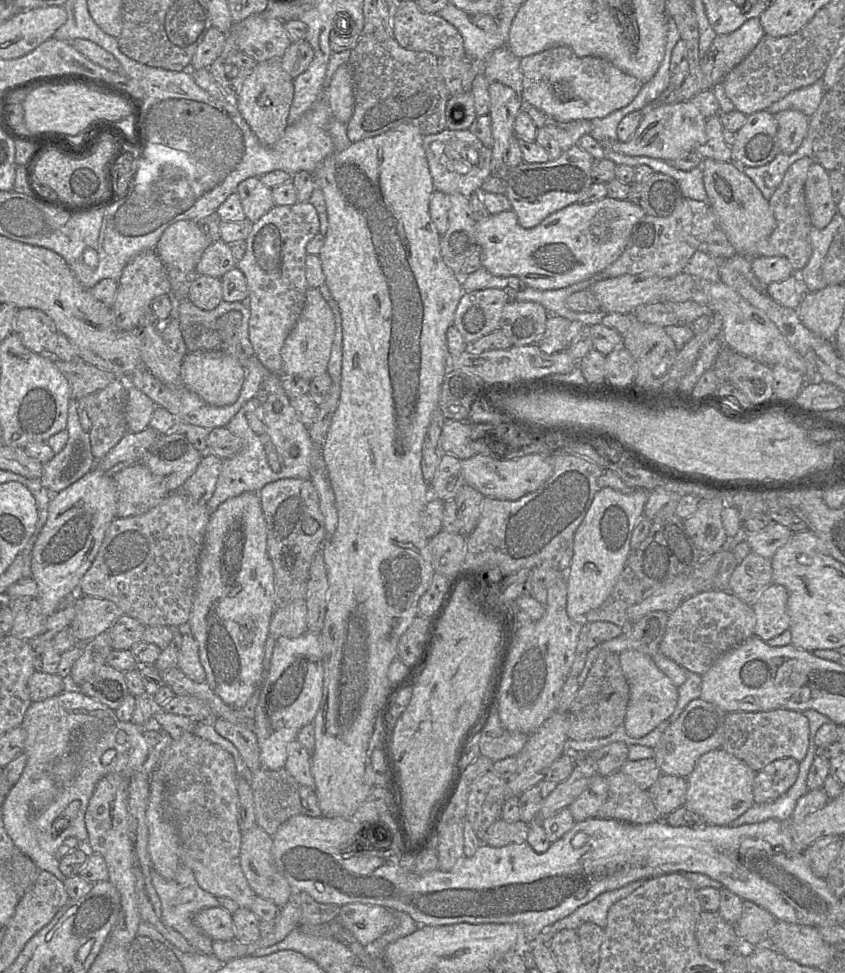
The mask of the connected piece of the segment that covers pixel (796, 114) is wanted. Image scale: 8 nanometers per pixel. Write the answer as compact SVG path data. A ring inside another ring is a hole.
M790 109L775 114L778 124L779 152L794 153L807 136L808 119L799 110Z

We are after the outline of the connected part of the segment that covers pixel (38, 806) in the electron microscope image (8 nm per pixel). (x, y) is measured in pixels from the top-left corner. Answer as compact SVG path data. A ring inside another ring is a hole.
M64 691L40 702L32 701L21 726L26 731L23 752L27 757L27 762L20 778L12 786L2 805L3 825L7 835L24 855L30 858L41 871L51 873L64 884L68 878L61 873L60 862L55 854L62 843L70 837L78 840L78 848L87 849L89 837L85 825L85 813L97 783L111 773L119 774L129 780L142 765L151 776L168 744L160 743L153 747L146 747L142 742L141 736L144 736L144 732L162 731L162 727L154 719L150 719L143 725L137 725L132 721L120 721L116 717L115 711L106 705L80 692L73 691ZM77 730L87 737L87 741L82 743L85 755L80 760L78 771L70 783L61 786L52 778L51 768L67 752L71 734Z

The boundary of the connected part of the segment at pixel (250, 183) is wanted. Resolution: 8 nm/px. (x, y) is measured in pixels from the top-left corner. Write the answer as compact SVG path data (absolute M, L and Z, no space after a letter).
M260 177L242 181L236 191L240 197L246 220L255 223L273 206L272 189L264 185Z

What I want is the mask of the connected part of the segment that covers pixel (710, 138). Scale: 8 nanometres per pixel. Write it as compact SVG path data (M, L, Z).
M719 114L706 118L706 141L694 150L702 158L711 158L721 162L733 162L731 146L723 137L724 127L720 122Z

